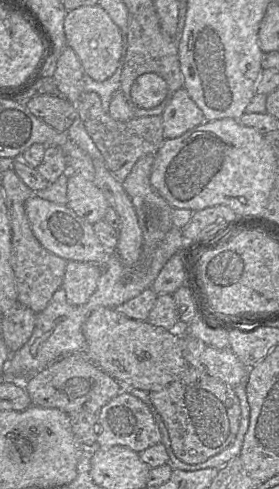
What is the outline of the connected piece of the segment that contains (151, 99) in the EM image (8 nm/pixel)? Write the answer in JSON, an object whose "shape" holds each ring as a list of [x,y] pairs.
{"shape":[[[148,72],[135,79],[130,88],[133,103],[142,109],[153,109],[160,105],[168,94],[168,84],[157,73]]]}

